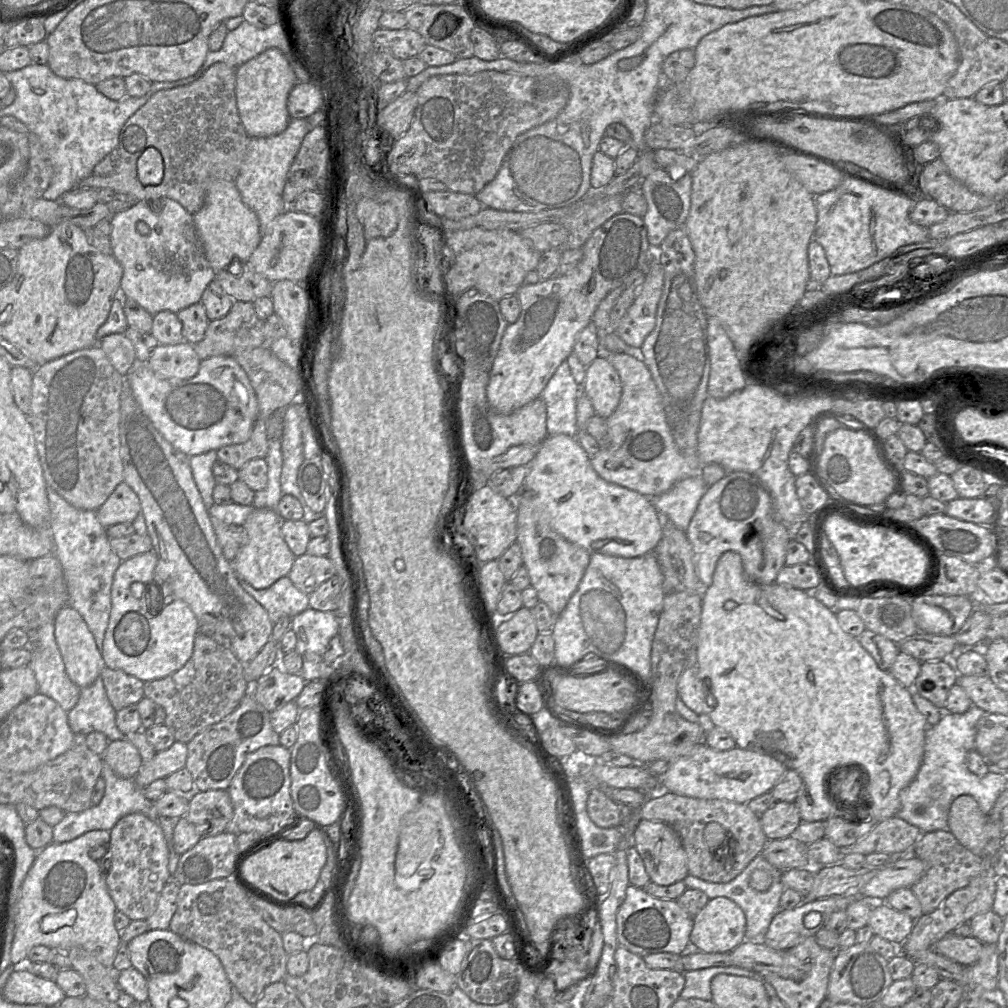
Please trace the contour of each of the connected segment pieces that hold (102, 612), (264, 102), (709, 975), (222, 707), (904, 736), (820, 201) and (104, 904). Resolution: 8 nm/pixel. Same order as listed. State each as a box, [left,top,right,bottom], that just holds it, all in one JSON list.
[[47,489,122,653],[236,48,298,138],[680,966,758,1000],[144,632,250,743],[697,551,928,823],[813,174,928,275],[11,830,121,981]]

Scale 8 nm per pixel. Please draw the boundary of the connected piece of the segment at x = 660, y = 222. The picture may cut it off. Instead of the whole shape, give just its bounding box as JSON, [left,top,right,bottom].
[639,167,692,246]

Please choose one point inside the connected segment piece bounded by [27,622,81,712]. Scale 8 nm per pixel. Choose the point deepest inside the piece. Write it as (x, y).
(53, 681)

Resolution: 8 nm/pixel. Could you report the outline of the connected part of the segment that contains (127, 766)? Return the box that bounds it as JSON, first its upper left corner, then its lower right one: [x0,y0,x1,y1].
[102,739,143,778]

